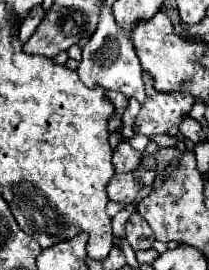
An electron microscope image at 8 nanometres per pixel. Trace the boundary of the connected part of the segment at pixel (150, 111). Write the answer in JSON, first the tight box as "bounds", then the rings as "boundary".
{"bounds":[135,75,193,139],"boundary":[[[143,75],[147,99],[135,117],[135,131],[149,139],[165,135],[169,129],[177,129],[183,117],[193,107],[193,97],[183,93],[159,93],[153,89],[153,77]]]}

